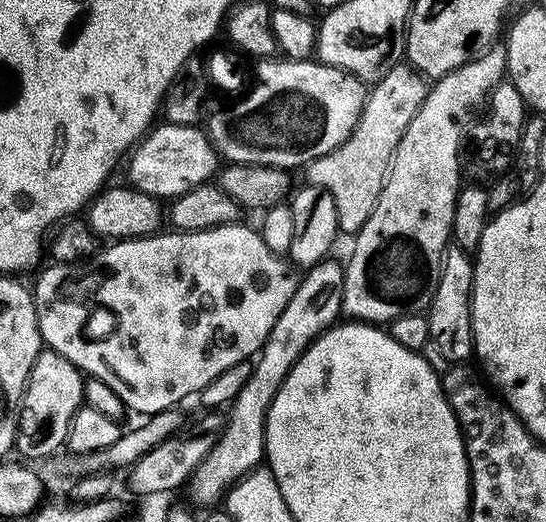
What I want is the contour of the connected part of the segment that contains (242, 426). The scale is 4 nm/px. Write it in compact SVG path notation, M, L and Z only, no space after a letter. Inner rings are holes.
M330 257L323 259L299 278L292 301L284 305L284 313L280 313L276 325L272 325L272 333L268 333L257 356L258 364L253 364L244 389L240 389L229 408L226 428L212 453L200 461L189 481L188 492L196 502L214 503L217 499L219 502L243 475L263 462L266 454L266 418L284 377L288 377L292 365L305 353L314 338L339 322L342 315L342 286L346 272L341 262L333 263L332 260Z

